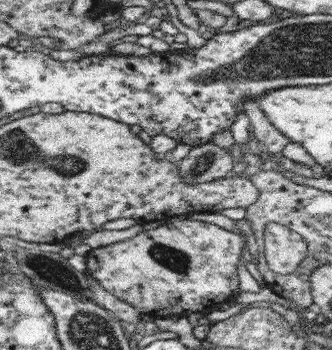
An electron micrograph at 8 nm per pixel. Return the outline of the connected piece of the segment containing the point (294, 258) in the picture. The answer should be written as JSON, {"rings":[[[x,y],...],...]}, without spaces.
{"rings":[[[270,223],[265,231],[265,253],[271,269],[280,275],[294,272],[307,255],[307,242],[303,236]]]}

